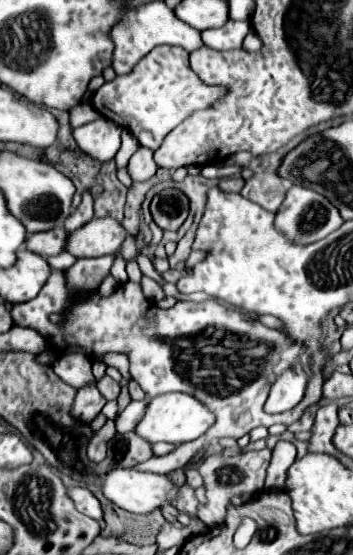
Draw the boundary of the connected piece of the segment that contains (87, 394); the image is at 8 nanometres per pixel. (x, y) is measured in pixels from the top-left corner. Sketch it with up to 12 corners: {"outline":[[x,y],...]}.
{"outline":[[96,382],[78,390],[72,412],[82,422],[100,414],[106,398]]}

